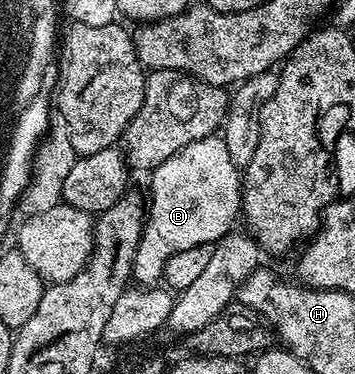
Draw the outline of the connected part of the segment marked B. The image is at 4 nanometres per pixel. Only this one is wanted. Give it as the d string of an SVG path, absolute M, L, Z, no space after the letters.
M222 136L197 139L181 147L175 155L155 167L150 177L151 197L149 193L141 243L133 263L134 280L143 287L151 287L163 281L165 263L177 255L177 251L189 251L189 247L215 243L226 236L235 225L235 217L237 221L241 213L241 169L233 163L233 159L229 159L229 147L225 147Z

